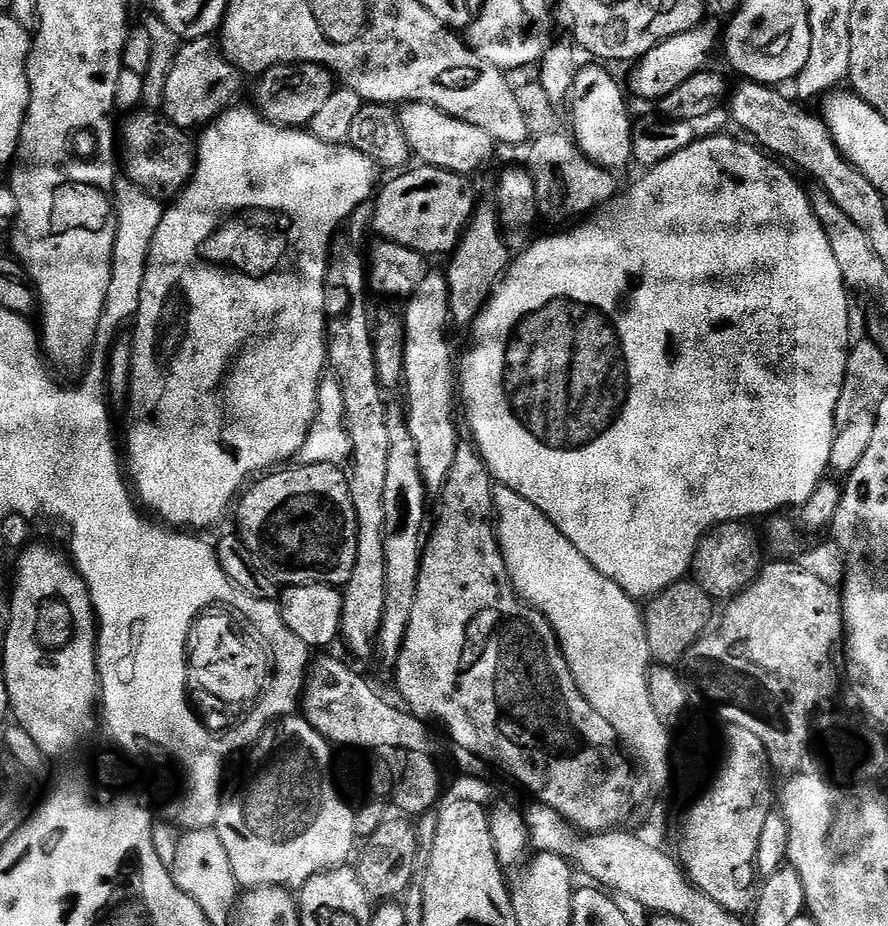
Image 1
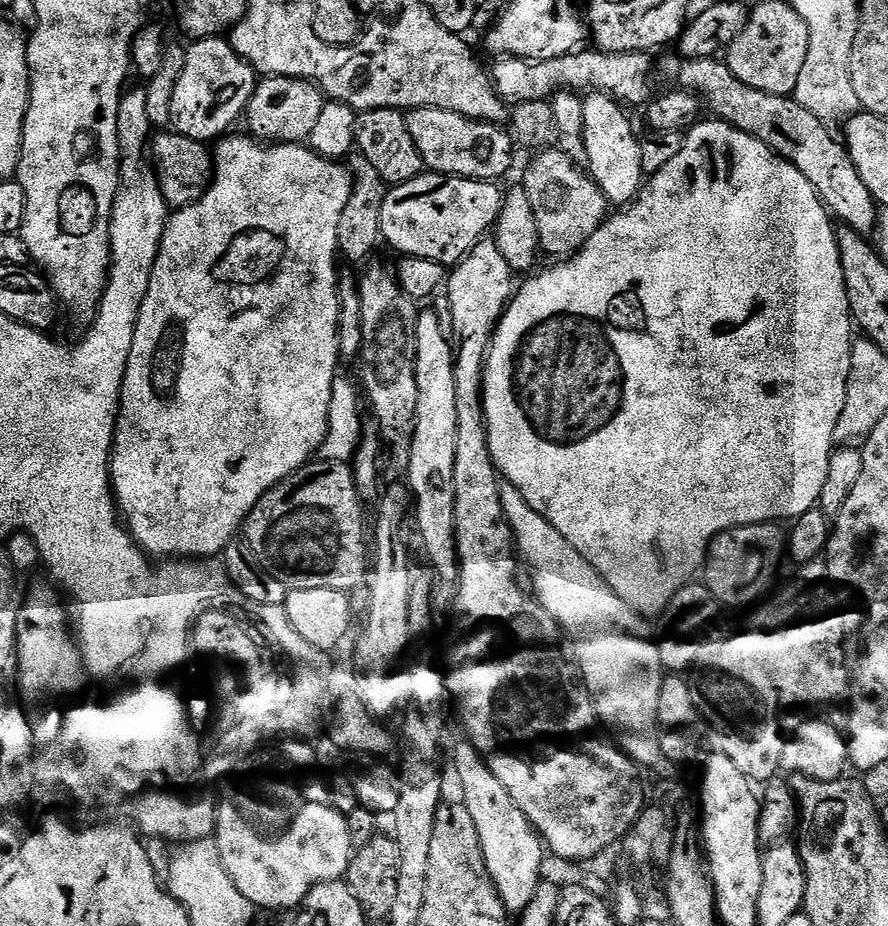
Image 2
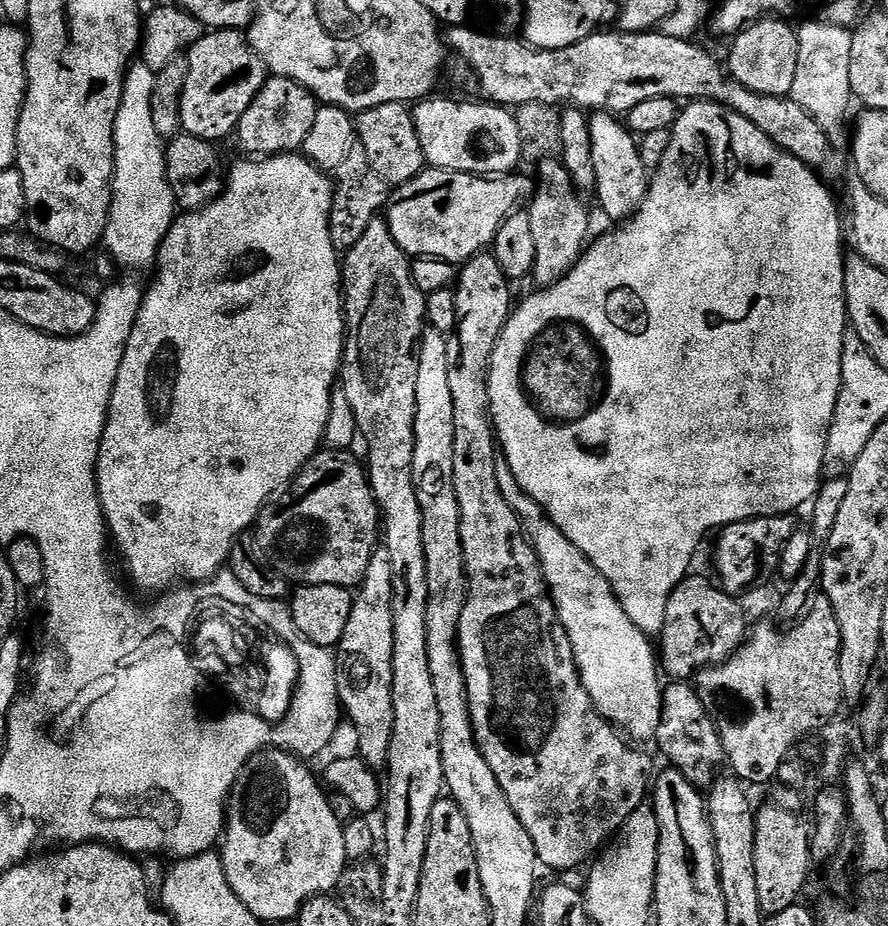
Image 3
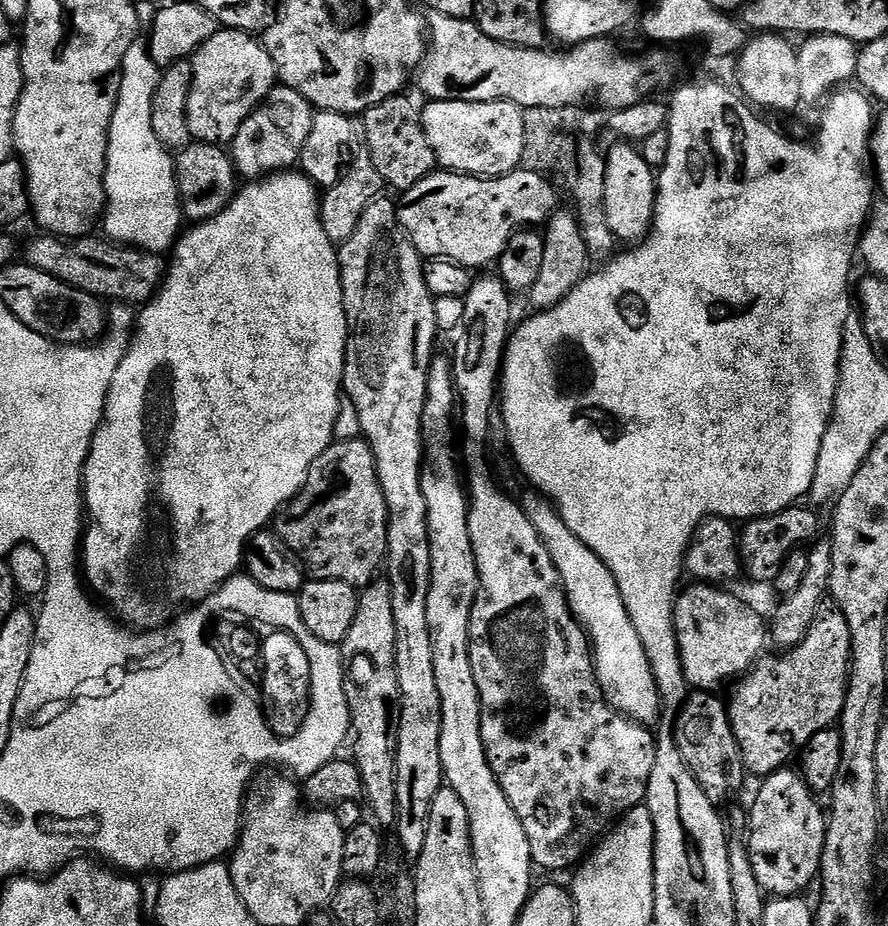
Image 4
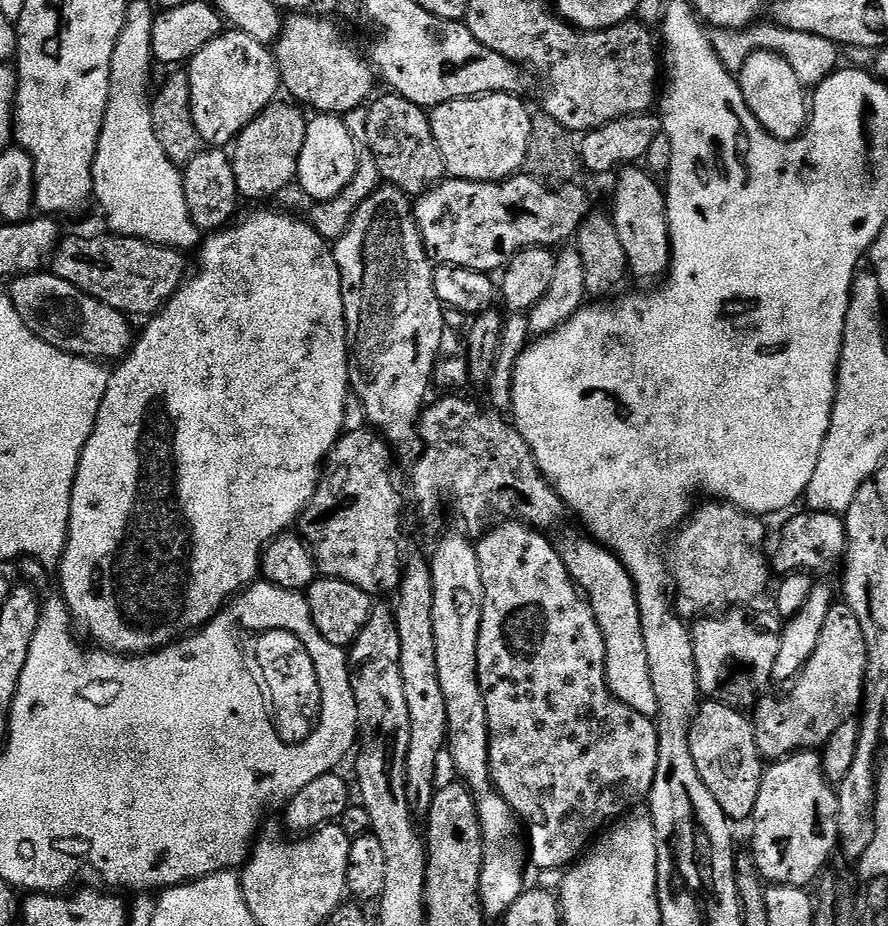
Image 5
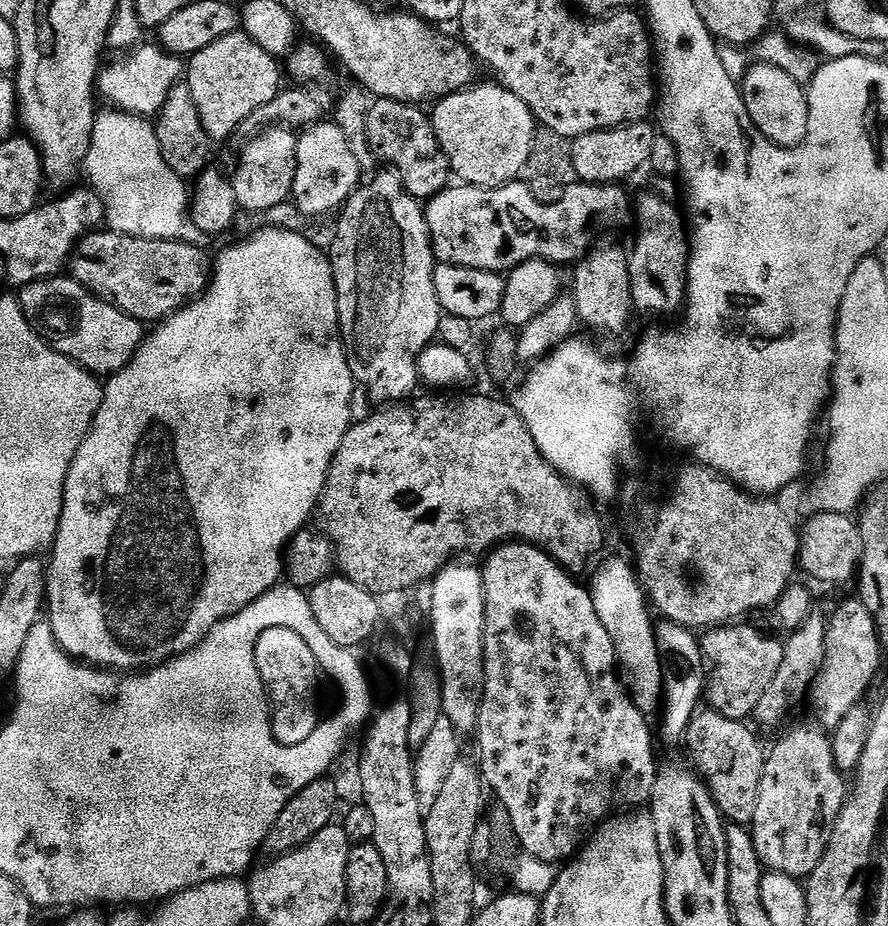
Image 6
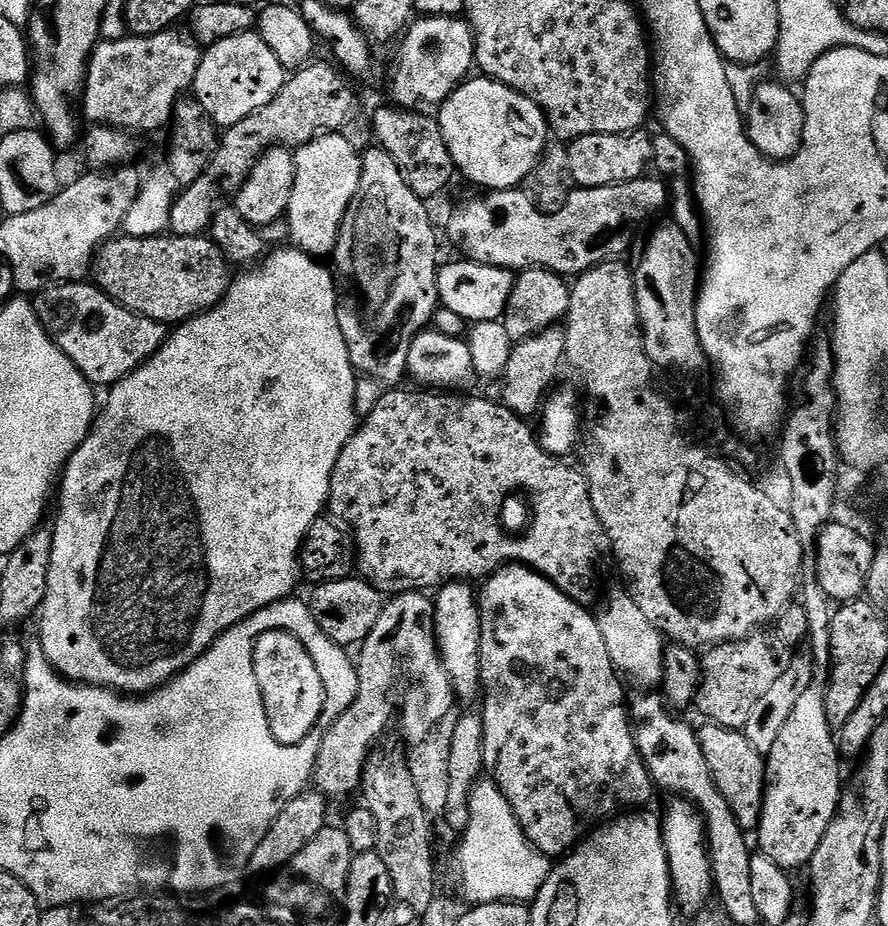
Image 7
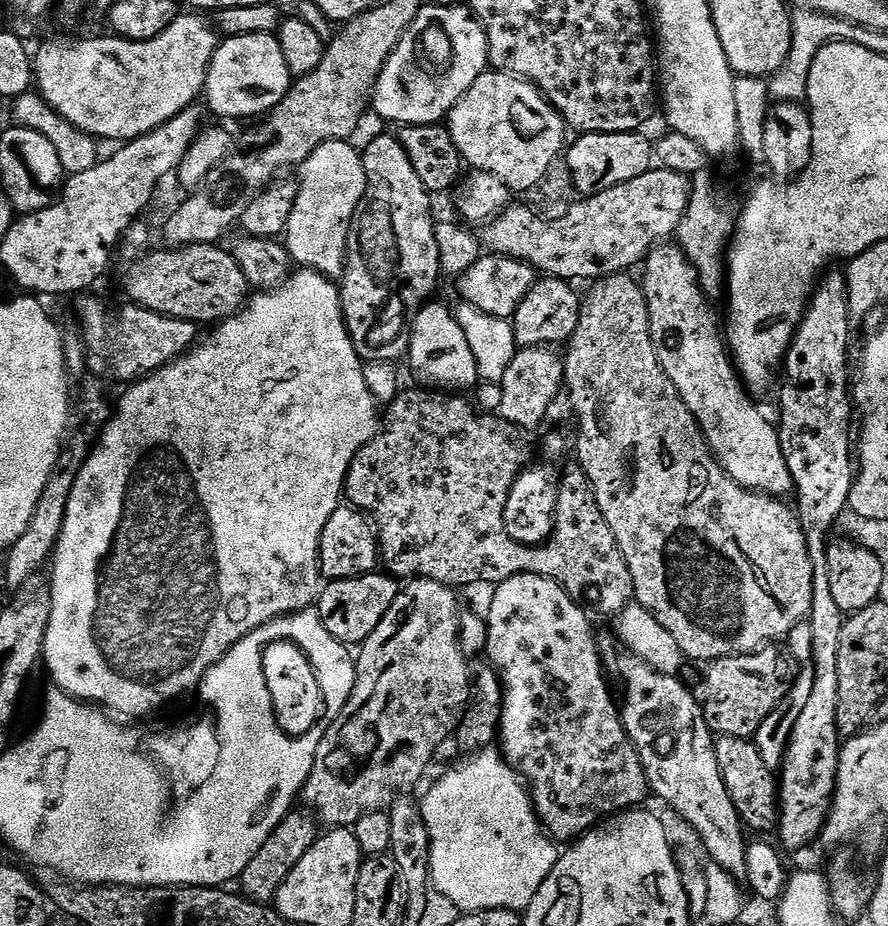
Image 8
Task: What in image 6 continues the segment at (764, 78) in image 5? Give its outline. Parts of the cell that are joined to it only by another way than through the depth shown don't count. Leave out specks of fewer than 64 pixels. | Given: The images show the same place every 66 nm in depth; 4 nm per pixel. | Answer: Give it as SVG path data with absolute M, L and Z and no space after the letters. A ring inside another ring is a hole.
M765 62L753 63L742 83L746 110L754 126L772 144L793 148L806 138L808 129L808 96L805 85L798 83L786 70Z

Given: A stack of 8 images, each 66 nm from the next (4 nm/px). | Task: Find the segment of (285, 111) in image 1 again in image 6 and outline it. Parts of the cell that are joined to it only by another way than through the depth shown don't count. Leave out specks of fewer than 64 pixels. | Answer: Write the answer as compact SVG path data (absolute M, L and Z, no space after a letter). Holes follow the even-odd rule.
M287 126L265 128L249 139L252 141L240 152L236 176L231 177L237 209L272 212L279 204L289 203L298 162L297 139L297 133Z

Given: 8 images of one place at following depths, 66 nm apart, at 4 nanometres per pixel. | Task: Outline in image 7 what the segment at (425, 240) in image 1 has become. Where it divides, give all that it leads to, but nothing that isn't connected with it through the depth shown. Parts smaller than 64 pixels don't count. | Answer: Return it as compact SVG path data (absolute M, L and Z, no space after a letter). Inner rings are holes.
M641 178L631 180L630 182L622 182L614 186L602 186L601 188L581 188L577 187L568 195L568 204L562 206L562 210L553 212L539 212L536 209L536 203L532 197L524 190L513 190L511 192L493 192L489 191L485 200L472 200L469 204L464 204L452 217L448 220L448 236L461 248L463 255L469 260L477 260L479 264L489 264L490 266L498 266L499 268L511 268L513 270L527 270L529 268L548 268L551 272L557 272L558 275L565 278L575 278L581 276L586 270L590 270L599 264L606 263L607 260L614 260L623 257L623 252L632 244L632 235L636 232L639 224L647 222L651 216L656 216L660 211L667 209L670 204L669 185L663 179L648 180L649 178Z

